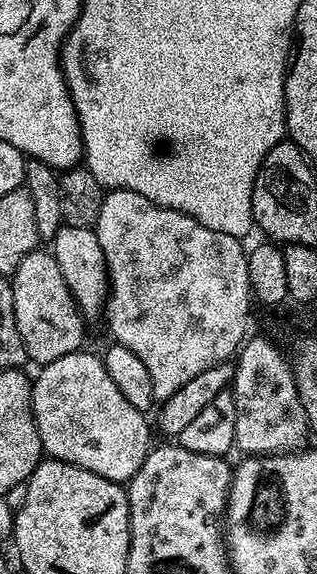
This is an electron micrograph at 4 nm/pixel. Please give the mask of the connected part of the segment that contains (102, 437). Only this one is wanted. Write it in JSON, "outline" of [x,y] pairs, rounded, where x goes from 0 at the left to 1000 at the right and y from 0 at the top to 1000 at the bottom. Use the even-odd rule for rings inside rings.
{"outline":[[[246,611],[199,618],[199,625],[174,625],[161,632],[126,638],[101,659],[104,667],[104,721],[117,732],[117,749],[123,751],[123,765],[129,767],[129,780],[158,798],[183,803],[208,803],[227,810],[262,814],[274,821],[287,821],[300,828],[325,828],[325,834],[341,838],[366,838],[372,841],[401,841],[426,828],[426,821],[438,821],[438,814],[451,814],[451,800],[464,800],[476,780],[470,770],[470,747],[476,754],[476,740],[464,732],[461,721],[442,720],[426,709],[413,709],[413,702],[401,702],[394,690],[375,683],[375,674],[363,674],[363,666],[350,662],[350,653],[338,653],[328,627],[315,620],[306,622],[293,615],[268,615],[271,611]]]}

